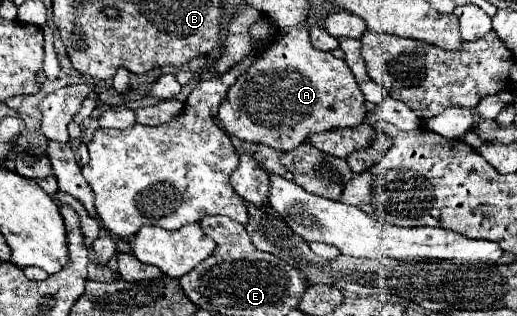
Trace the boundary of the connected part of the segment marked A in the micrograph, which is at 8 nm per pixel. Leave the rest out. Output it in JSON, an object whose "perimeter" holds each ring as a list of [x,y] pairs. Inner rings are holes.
{"perimeter":[[[308,23],[286,27],[278,39],[236,79],[218,109],[218,125],[248,143],[292,151],[308,135],[338,127],[358,127],[366,117],[364,95],[358,91],[348,65],[332,53],[322,53],[308,39]],[[236,111],[236,115],[224,115]]]}

